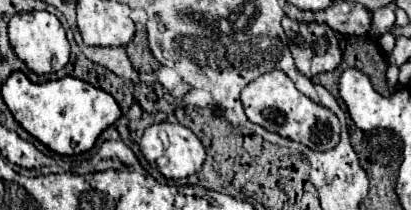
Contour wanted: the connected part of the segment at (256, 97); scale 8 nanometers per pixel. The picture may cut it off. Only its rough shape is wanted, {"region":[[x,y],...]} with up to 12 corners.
{"region":[[283,70],[241,92],[247,118],[321,152],[339,118],[301,94]]}

